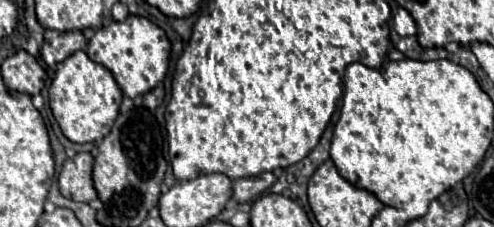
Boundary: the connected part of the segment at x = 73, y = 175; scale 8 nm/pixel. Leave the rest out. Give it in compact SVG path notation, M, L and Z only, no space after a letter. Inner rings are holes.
M77 153L73 159L67 159L59 173L59 189L67 199L73 201L93 201L97 191L93 191L93 157L91 153Z

